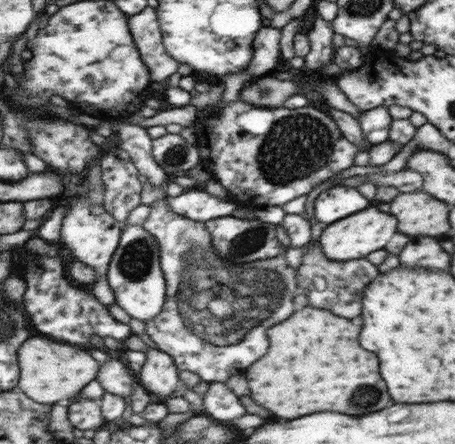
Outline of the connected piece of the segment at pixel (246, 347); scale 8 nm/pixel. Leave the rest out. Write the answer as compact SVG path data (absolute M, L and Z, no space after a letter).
M166 197L156 200L149 207L148 218L141 226L154 237L159 247L159 264L166 295L156 318L144 322L144 331L156 344L156 349L172 357L178 371L196 373L201 380L226 381L230 375L242 373L250 363L268 351L266 329L296 313L296 295L303 292L296 280L296 269L286 266L286 253L269 260L232 264L217 255L206 223L193 223L191 219L171 213L167 209Z

